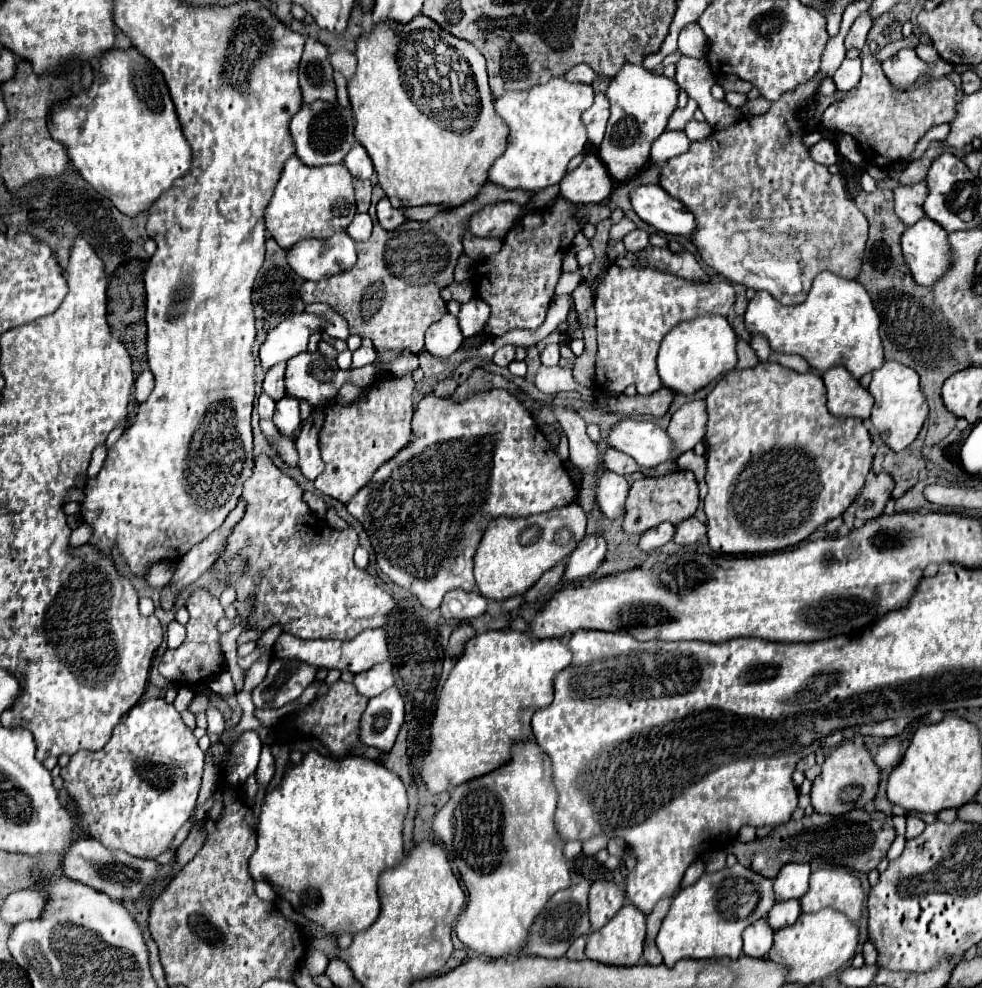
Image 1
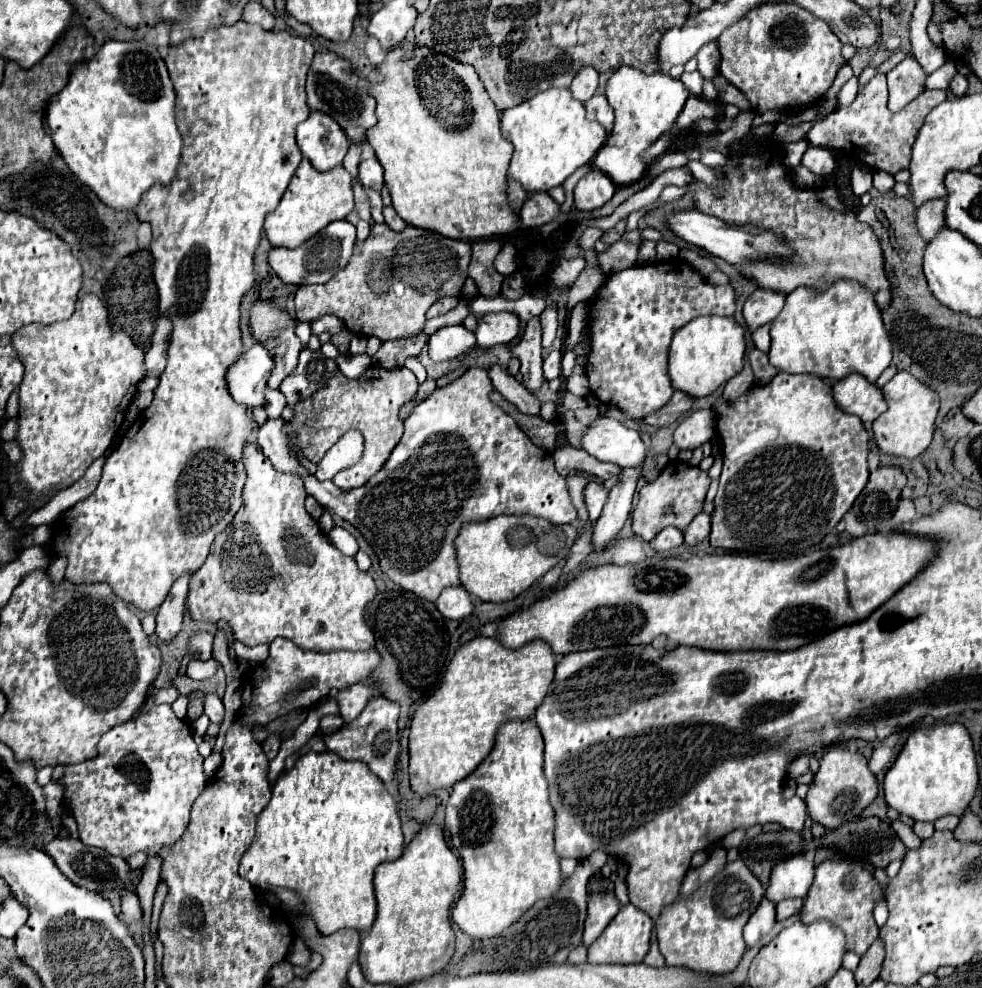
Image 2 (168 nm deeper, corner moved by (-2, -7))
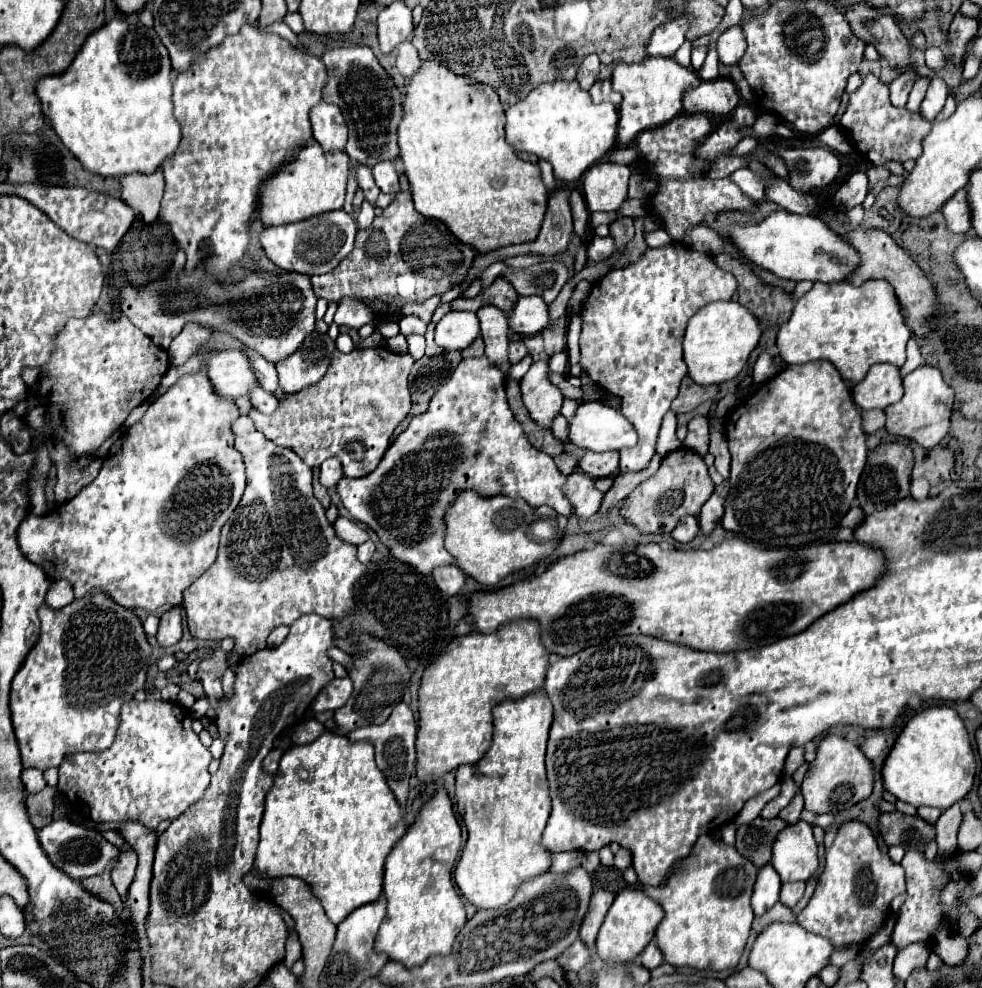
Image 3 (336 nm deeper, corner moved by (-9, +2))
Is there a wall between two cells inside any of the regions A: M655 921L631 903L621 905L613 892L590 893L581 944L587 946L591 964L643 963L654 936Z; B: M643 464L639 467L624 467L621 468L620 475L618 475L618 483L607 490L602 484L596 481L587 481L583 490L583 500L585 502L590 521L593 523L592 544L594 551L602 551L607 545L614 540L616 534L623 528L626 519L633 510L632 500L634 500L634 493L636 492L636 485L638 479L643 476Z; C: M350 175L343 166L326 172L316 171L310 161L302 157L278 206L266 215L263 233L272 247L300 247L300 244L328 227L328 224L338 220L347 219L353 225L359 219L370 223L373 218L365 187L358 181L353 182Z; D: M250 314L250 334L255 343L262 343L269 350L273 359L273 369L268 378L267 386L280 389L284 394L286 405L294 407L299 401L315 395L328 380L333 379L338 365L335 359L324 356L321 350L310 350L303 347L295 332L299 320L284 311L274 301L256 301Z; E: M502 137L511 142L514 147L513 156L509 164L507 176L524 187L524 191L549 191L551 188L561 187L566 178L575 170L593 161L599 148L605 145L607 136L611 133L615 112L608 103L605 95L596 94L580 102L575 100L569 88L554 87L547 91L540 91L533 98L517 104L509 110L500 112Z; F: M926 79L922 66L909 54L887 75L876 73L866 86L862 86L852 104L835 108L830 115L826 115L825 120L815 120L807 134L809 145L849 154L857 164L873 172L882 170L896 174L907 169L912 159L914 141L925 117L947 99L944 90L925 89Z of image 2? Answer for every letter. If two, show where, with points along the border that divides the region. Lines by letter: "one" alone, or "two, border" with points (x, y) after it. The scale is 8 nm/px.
A: two, border (621, 905), (604, 931), (587, 947)
B: two, border (609, 491), (601, 514), (594, 523)
C: two, border (354, 182), (351, 188), (353, 207), (345, 215), (346, 218)
D: two, border (302, 346), (295, 368), (279, 384), (279, 388)
E: two, border (583, 102), (586, 115), (590, 119), (595, 120), (608, 133)
F: two, border (887, 75), (886, 91), (888, 94), (886, 106), (893, 112), (900, 109), (925, 89)

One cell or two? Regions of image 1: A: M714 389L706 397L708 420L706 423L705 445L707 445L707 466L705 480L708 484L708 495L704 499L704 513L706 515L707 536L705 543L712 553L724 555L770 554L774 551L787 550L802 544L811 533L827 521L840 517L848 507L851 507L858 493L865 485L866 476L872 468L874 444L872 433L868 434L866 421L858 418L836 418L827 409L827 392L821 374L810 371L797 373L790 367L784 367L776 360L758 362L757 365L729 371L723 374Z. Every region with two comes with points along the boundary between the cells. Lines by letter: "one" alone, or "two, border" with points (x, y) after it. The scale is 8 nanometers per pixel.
A: one

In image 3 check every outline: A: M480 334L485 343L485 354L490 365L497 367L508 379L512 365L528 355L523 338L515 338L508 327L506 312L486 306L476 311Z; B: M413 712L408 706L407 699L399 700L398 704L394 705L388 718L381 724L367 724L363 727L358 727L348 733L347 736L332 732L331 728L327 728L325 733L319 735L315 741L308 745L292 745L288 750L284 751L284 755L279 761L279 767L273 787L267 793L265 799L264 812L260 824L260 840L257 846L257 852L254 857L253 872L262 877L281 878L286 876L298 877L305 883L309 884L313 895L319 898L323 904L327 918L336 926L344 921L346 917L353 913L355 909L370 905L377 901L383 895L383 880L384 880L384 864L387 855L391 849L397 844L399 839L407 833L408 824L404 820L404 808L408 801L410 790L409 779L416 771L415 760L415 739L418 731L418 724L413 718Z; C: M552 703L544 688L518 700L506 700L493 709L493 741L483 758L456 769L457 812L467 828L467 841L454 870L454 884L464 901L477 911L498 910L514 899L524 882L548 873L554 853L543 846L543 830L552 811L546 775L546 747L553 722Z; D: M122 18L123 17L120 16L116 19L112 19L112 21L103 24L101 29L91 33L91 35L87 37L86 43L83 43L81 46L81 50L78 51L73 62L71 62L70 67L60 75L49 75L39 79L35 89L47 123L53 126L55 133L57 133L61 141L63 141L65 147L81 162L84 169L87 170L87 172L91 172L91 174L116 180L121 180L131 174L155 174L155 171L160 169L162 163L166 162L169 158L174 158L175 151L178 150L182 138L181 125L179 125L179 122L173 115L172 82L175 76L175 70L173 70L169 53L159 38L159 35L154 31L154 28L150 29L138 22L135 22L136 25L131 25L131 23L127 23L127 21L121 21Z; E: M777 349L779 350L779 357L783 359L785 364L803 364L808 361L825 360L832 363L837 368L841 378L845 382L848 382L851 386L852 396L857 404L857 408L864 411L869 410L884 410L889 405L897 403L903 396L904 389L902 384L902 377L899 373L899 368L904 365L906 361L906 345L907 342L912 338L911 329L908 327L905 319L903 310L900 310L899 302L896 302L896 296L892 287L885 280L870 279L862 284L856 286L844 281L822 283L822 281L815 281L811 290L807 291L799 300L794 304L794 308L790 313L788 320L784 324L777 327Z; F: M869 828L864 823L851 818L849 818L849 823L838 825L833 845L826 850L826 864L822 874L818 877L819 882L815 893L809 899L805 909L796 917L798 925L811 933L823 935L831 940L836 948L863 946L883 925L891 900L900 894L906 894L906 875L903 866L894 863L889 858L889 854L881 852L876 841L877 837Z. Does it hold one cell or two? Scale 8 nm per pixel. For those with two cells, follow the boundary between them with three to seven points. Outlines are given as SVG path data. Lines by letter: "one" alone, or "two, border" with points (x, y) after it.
A: two, border (511, 334), (508, 338), (507, 357), (512, 364)
B: two, border (345, 736), (353, 742), (367, 741), (371, 744), (375, 764), (402, 809)
C: one
D: one
E: two, border (898, 368), (888, 363), (872, 364), (866, 370), (863, 378), (851, 387)
F: one

